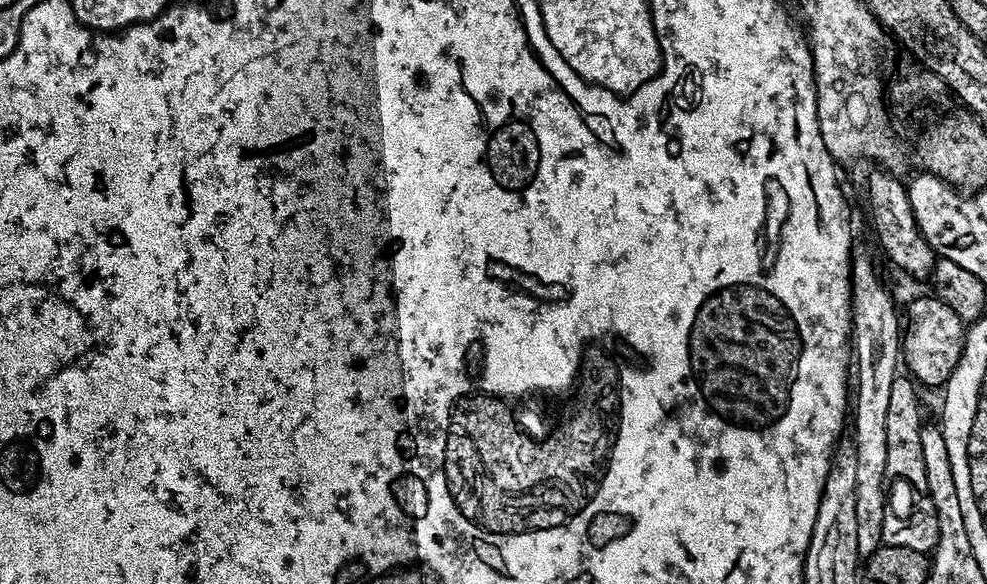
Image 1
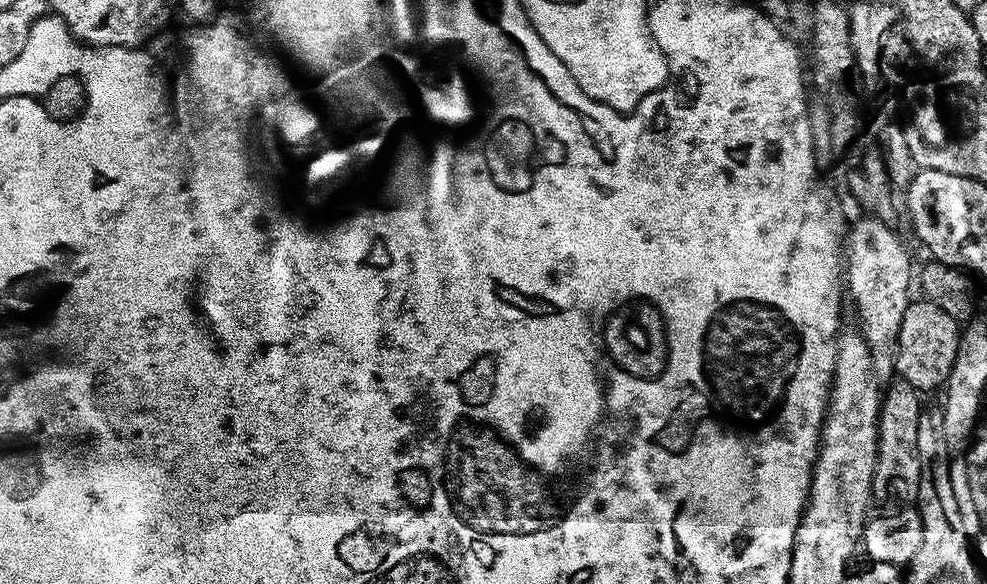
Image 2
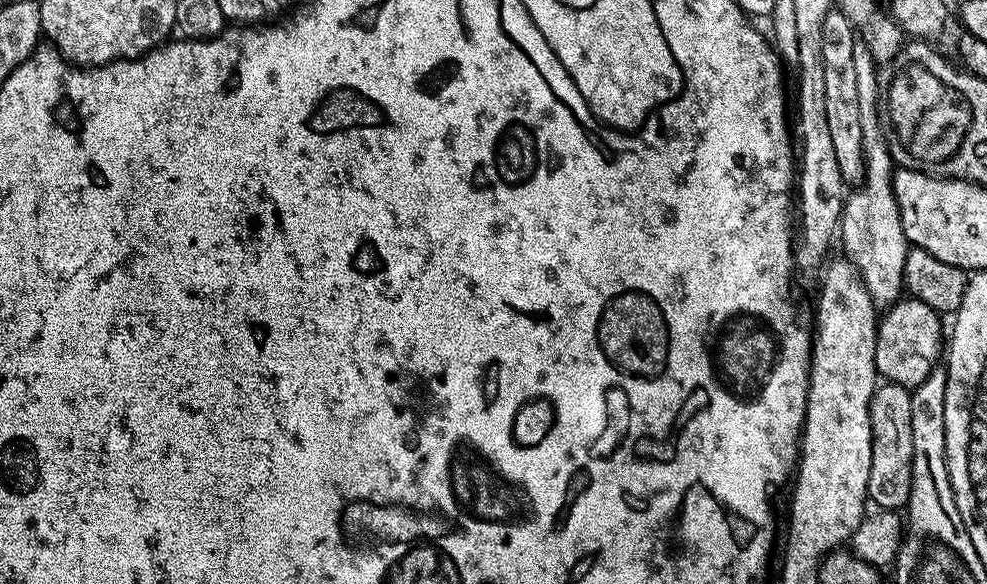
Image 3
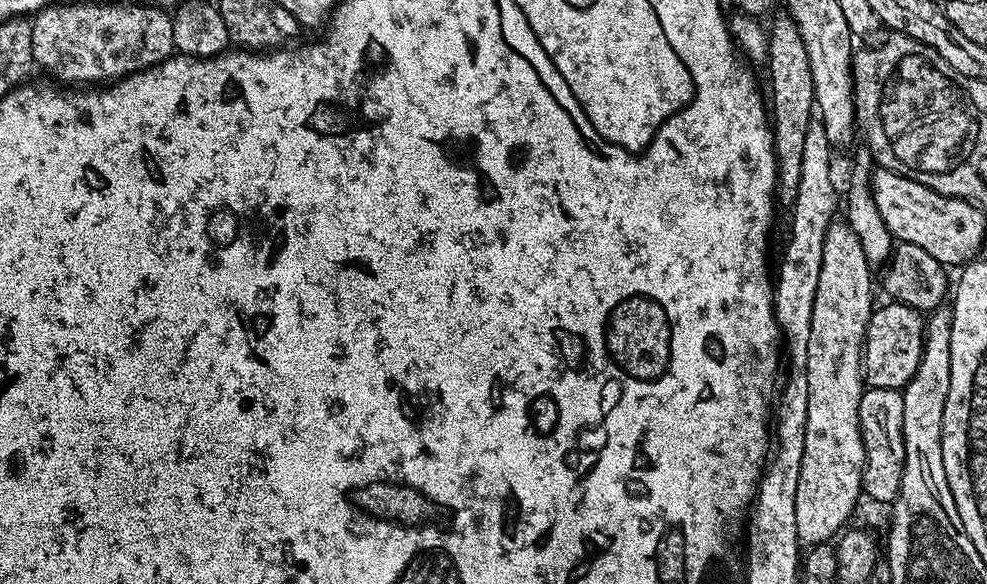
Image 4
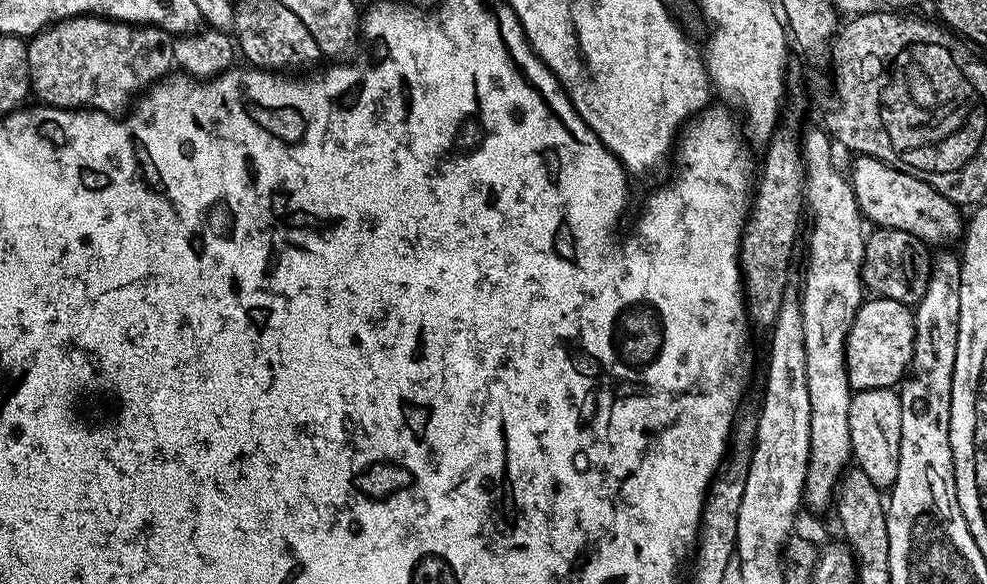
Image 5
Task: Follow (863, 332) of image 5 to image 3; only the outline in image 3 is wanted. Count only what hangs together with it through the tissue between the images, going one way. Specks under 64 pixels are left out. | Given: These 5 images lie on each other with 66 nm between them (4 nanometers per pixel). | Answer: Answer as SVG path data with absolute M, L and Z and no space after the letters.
M901 298L879 317L876 325L876 370L887 383L909 390L916 388L937 367L942 356L946 332L940 329L941 313L935 312L926 302Z

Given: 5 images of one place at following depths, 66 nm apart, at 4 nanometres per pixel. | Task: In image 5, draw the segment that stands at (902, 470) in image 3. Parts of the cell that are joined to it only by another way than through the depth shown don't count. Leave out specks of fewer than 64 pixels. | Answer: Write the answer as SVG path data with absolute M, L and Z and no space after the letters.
M879 388L857 392L850 402L850 442L852 443L852 460L855 467L870 478L870 482L881 490L891 489L892 483L898 478L898 462L902 446L902 402L896 388Z

